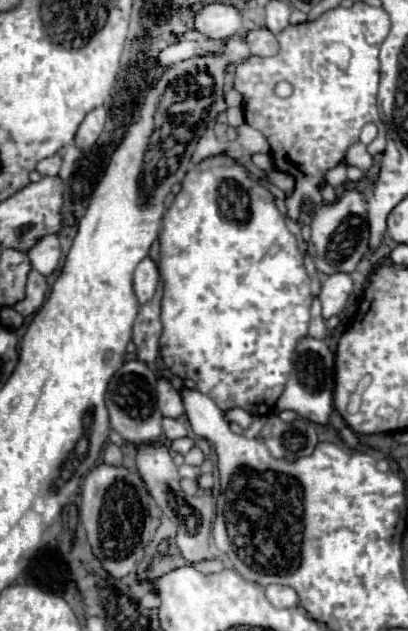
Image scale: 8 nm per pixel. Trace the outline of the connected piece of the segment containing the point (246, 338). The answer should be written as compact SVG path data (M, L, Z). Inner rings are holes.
M219 155L219 157L209 157L195 165L191 171L187 171L181 191L175 195L175 201L171 205L171 211L167 209L163 217L163 229L159 233L161 241L161 275L163 275L163 303L161 303L161 321L163 321L163 333L161 333L161 355L165 365L179 375L181 379L191 379L195 381L197 389L205 395L209 395L217 407L223 407L223 411L229 409L257 409L249 411L251 415L269 415L275 409L275 401L281 397L287 375L291 373L291 357L293 351L299 343L299 339L307 337L309 329L309 319L311 319L311 281L303 265L303 255L297 245L297 237L287 229L287 223L283 215L277 211L273 203L273 195L255 183L253 179L247 177L245 167L237 165L231 157Z

